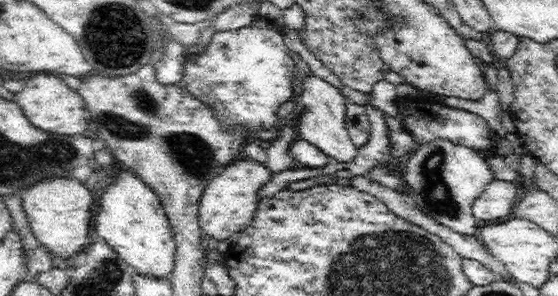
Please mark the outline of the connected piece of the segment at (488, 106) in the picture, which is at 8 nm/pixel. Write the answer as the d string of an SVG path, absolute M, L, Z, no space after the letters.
M489 87L486 95L478 101L464 98L460 99L460 97L443 96L447 106L463 109L464 111L479 115L479 117L482 117L483 120L490 125L490 128L498 138L506 137L508 131L504 128L504 124L502 124L501 107L495 89L492 90L492 88Z

